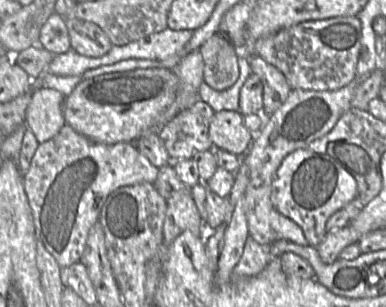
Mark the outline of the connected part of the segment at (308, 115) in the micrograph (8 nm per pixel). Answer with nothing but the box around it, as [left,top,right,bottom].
[242,79,360,246]

